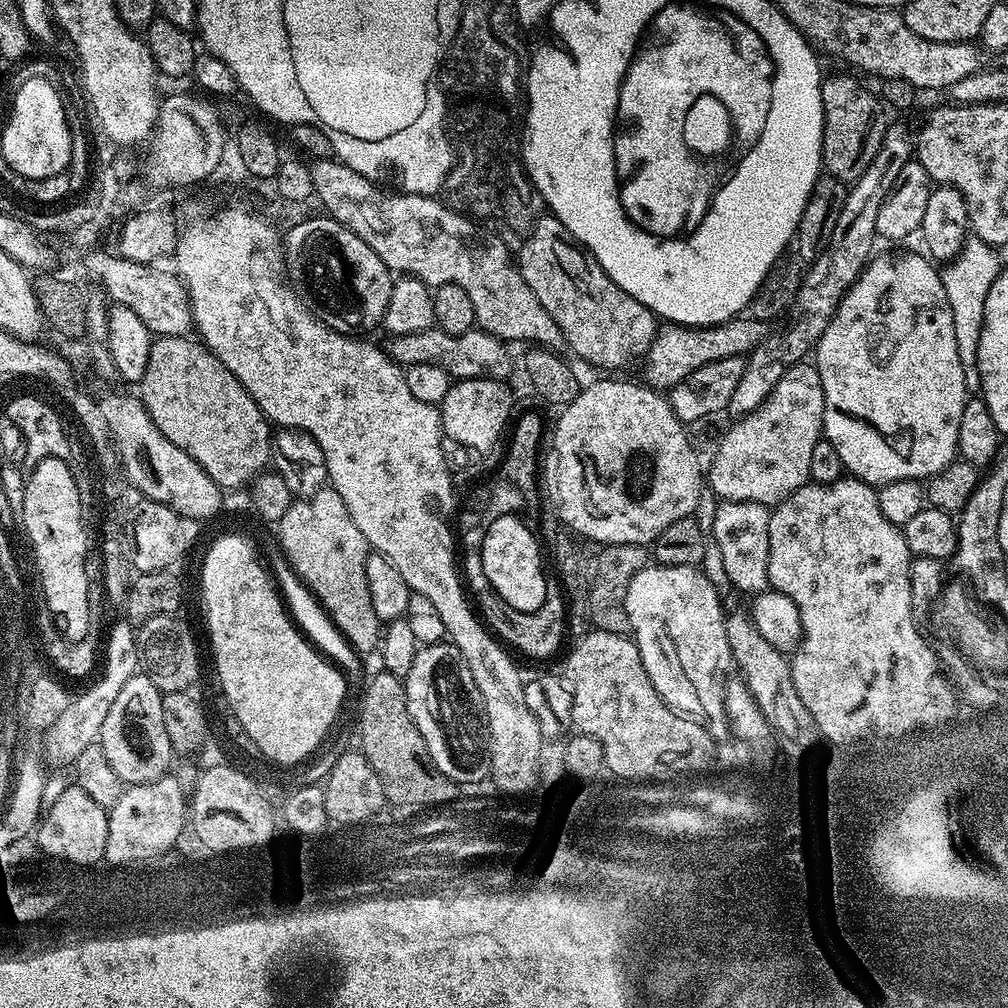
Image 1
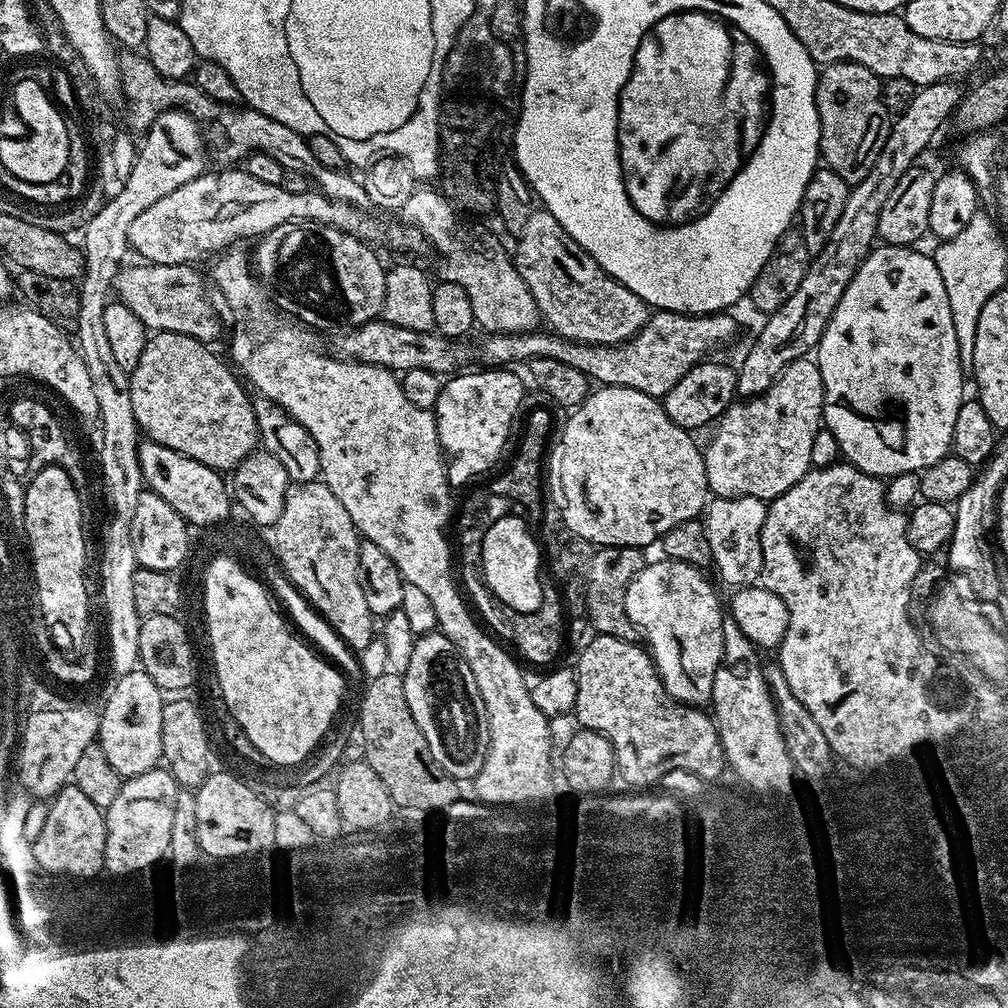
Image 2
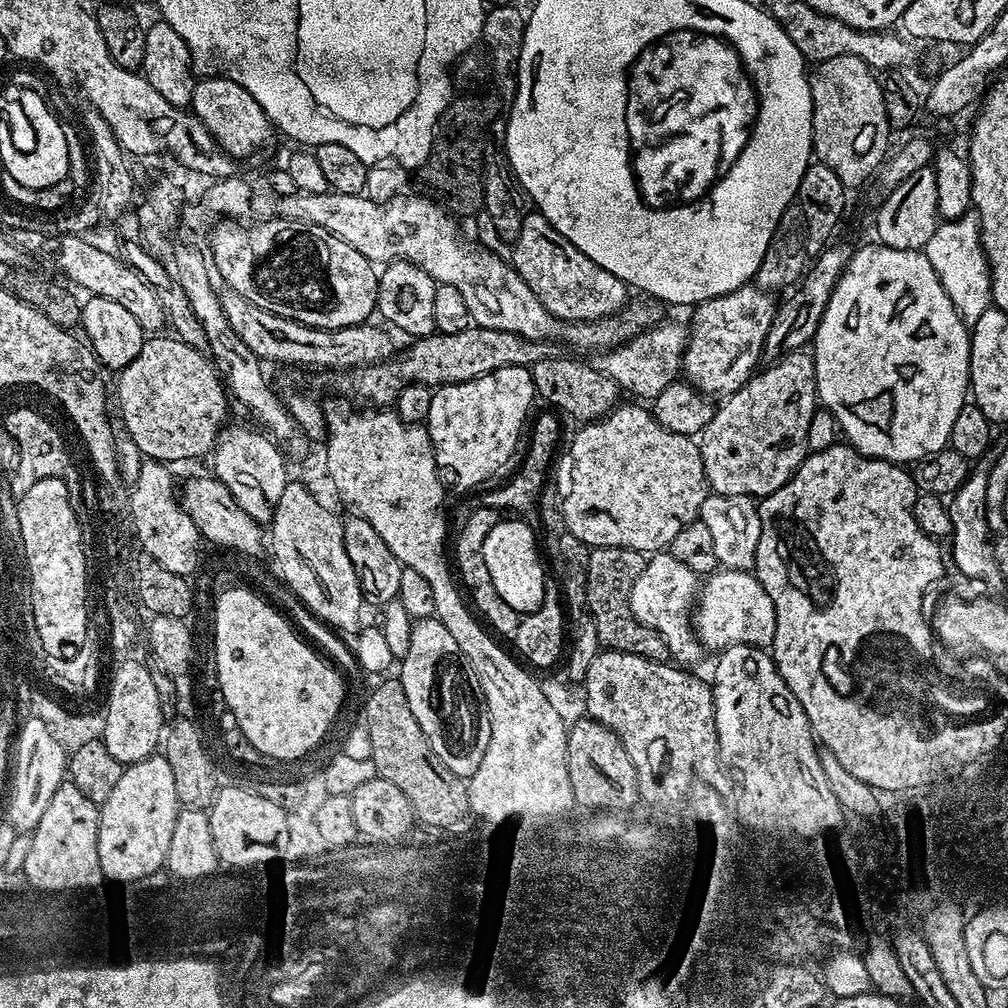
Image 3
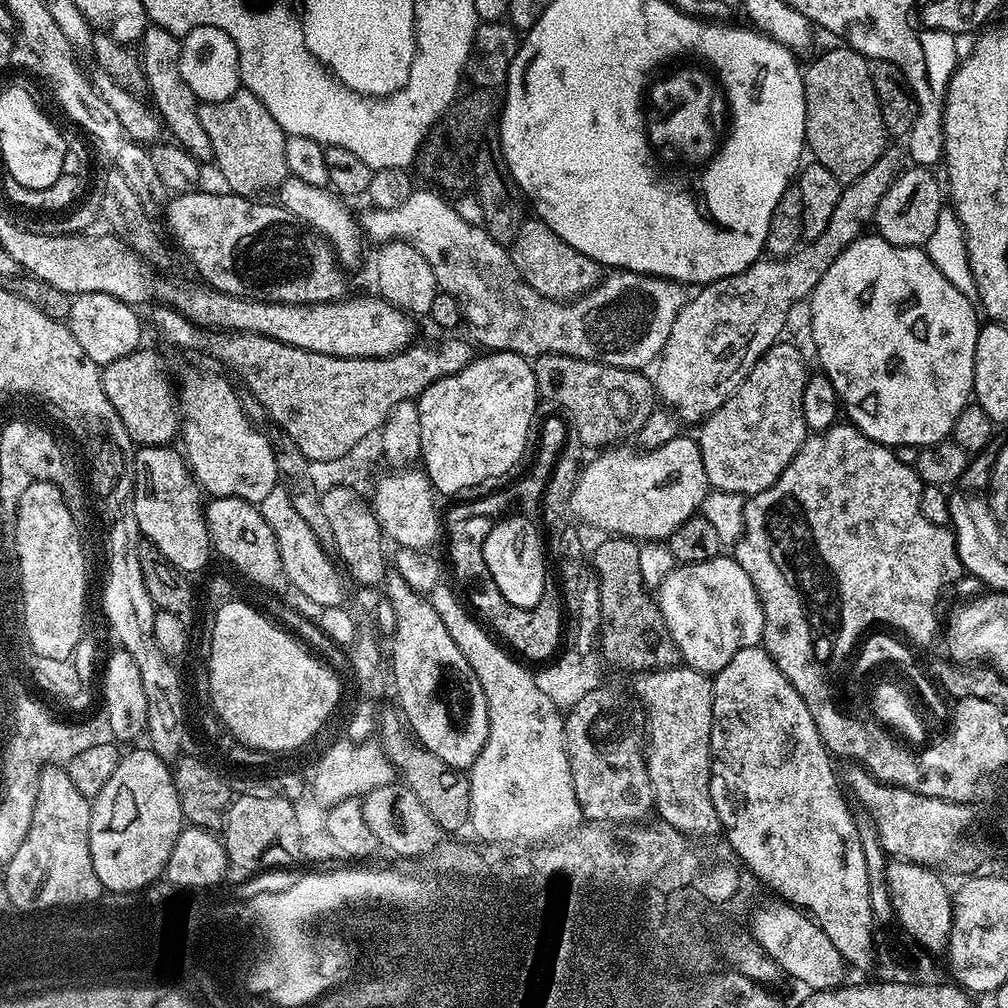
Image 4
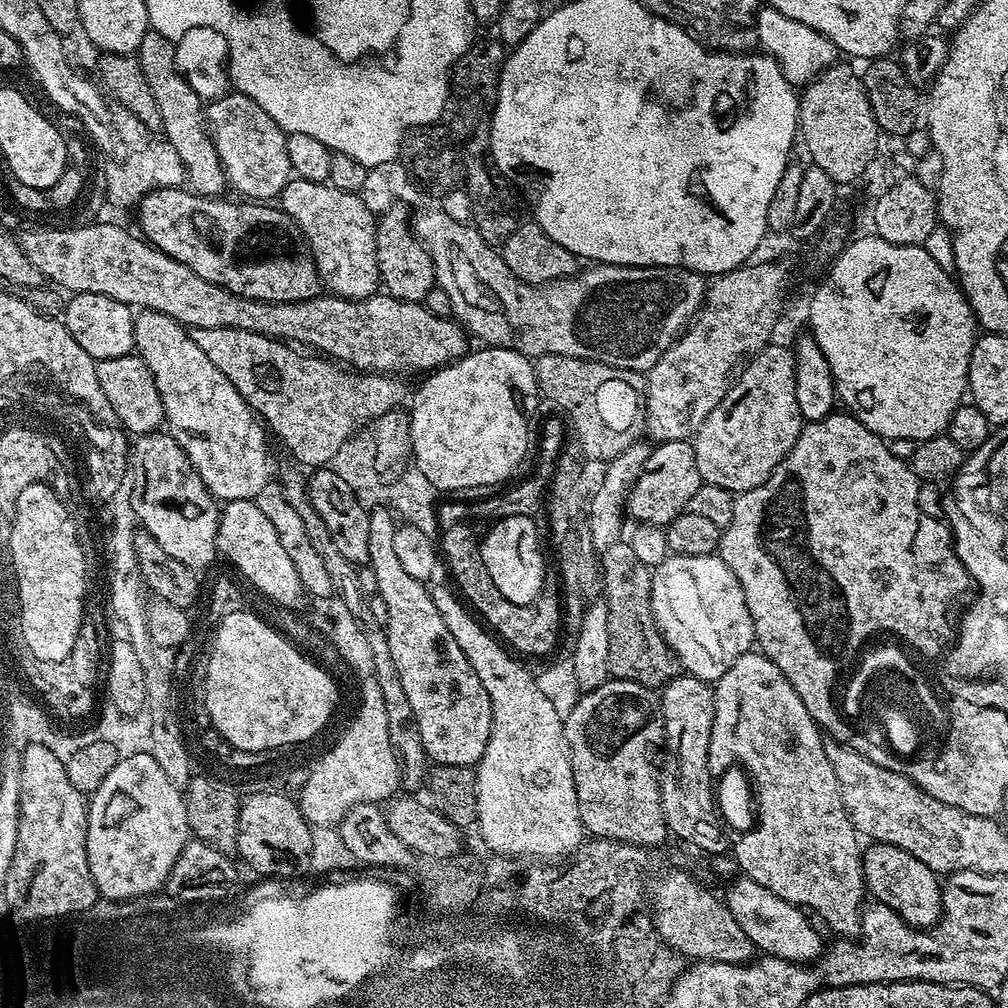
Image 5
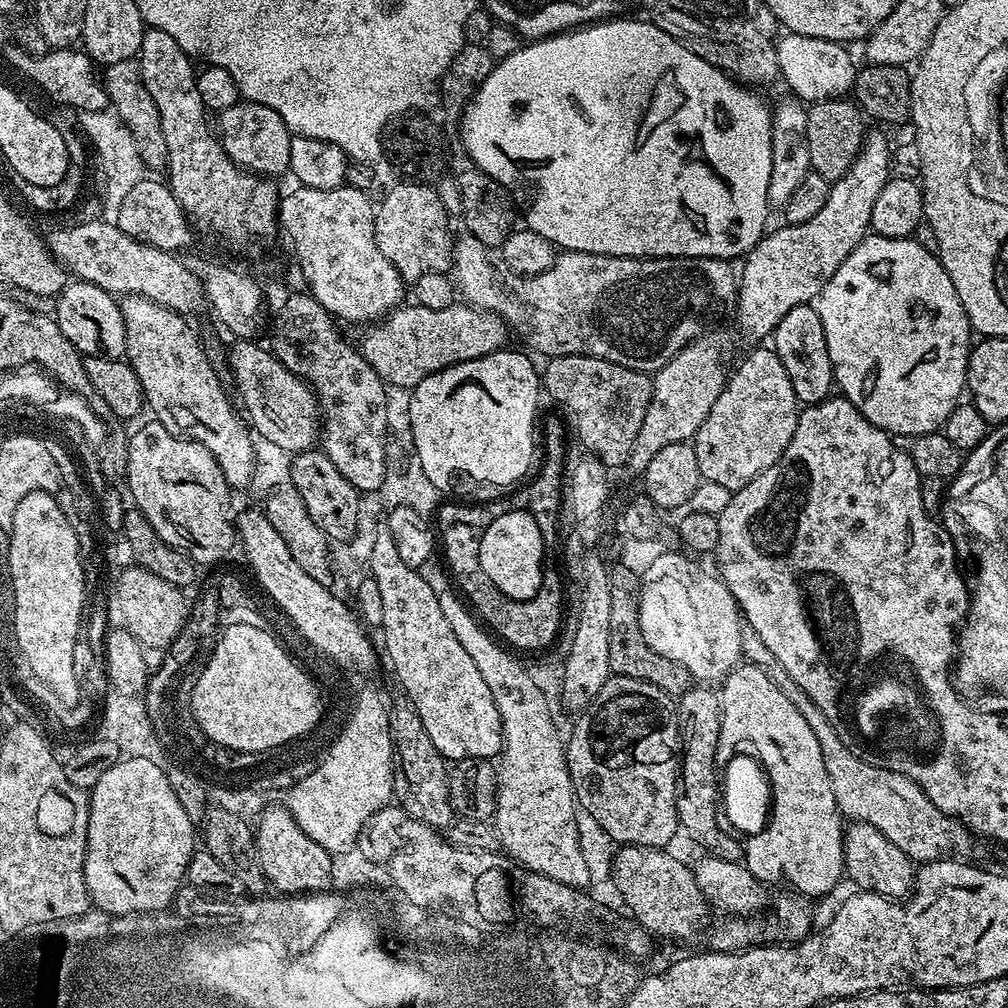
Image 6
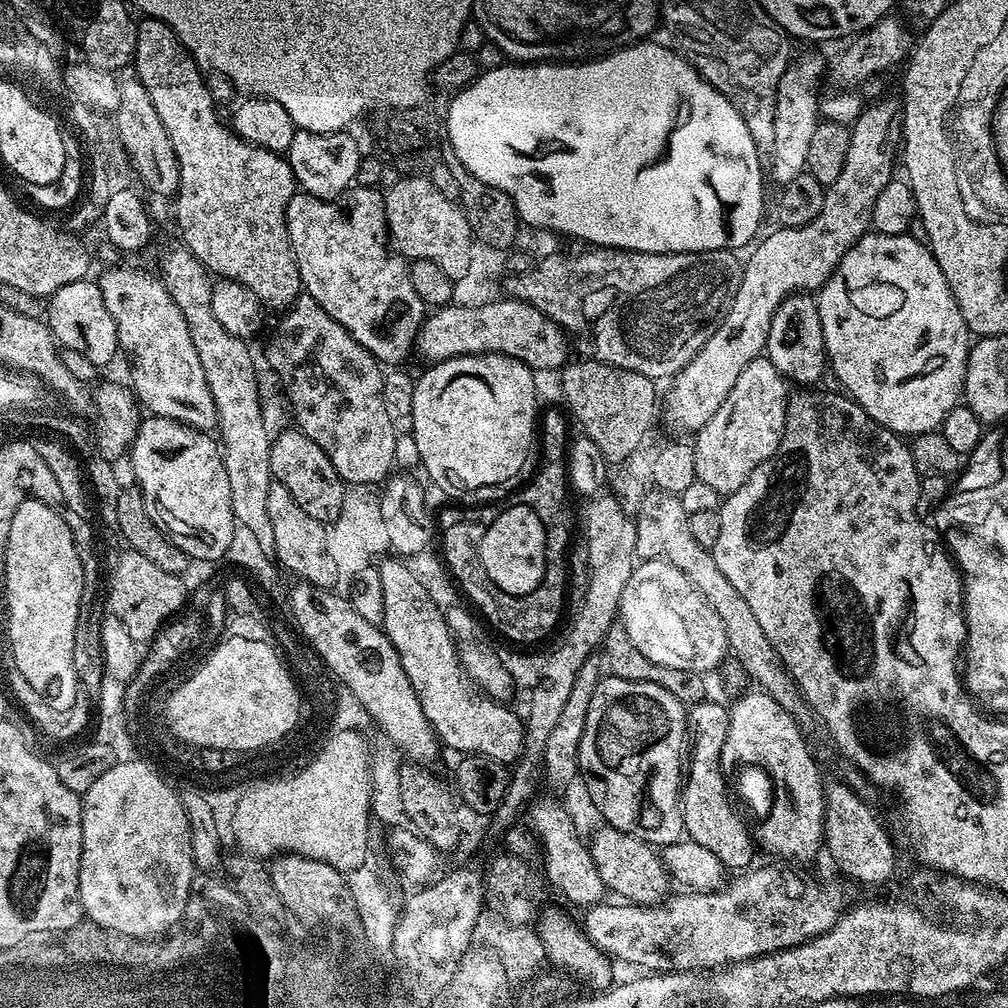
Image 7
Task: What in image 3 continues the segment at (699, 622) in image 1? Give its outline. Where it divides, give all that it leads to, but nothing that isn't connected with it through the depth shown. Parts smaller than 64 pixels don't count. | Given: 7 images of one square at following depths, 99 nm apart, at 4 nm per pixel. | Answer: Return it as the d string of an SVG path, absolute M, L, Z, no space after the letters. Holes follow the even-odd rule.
M667 550L649 555L644 561L642 574L633 580L628 605L636 613L636 620L642 626L653 628L664 639L668 655L677 665L692 666L702 653L702 645L696 636L691 615L686 611L672 612L693 603L698 595L698 577L690 566L682 566Z

